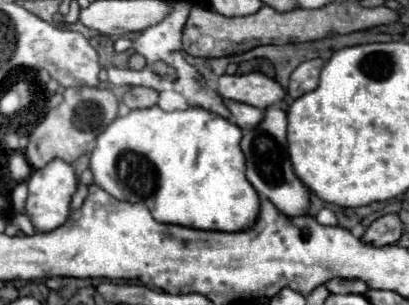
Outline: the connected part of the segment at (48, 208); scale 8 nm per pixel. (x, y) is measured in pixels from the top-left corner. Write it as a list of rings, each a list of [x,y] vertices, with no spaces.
[[[51,161],[51,165],[33,171],[27,179],[27,185],[29,185],[29,197],[25,209],[35,229],[45,233],[63,225],[63,221],[67,221],[69,217],[69,203],[77,189],[77,175],[73,165],[67,165],[67,161]]]

